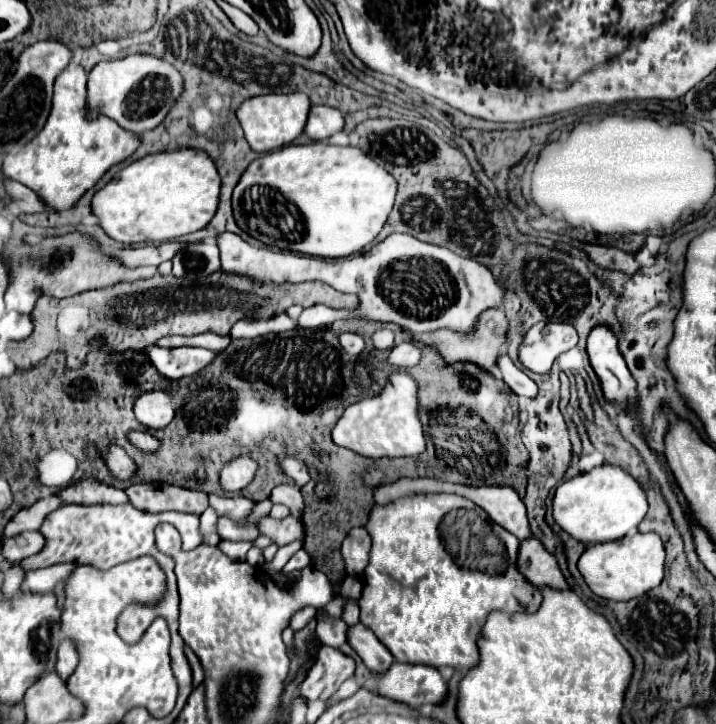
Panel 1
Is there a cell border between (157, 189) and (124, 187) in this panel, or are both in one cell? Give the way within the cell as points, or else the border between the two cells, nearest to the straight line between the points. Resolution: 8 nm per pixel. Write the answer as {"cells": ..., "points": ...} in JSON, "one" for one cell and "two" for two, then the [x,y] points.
{"cells":"one","points":[[140,182]]}

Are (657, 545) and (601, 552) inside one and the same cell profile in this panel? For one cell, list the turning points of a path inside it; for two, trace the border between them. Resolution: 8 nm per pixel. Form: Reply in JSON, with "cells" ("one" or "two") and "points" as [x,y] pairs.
{"cells":"one","points":[[628,555]]}

